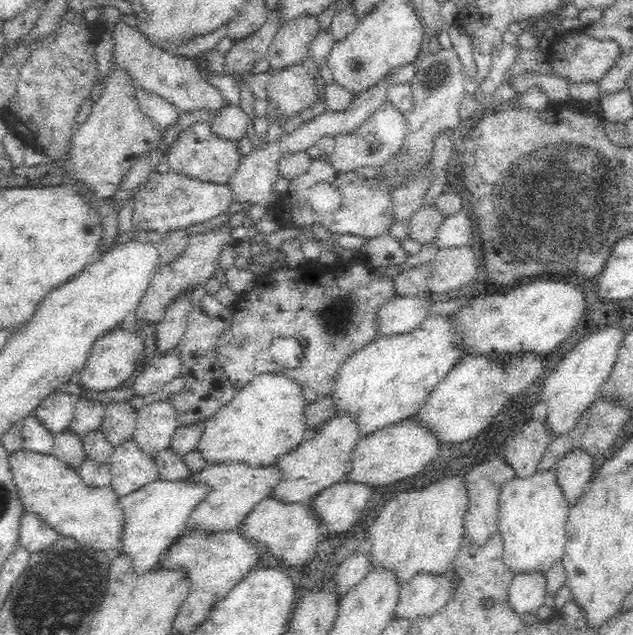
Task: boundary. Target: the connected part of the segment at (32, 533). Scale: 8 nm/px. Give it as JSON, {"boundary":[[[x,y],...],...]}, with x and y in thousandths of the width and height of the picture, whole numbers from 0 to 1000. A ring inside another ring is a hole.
{"boundary":[[[36,808],[30,824],[30,841],[27,858],[38,863],[38,868],[54,872],[82,858],[92,847],[88,838],[68,827],[58,814]]]}

